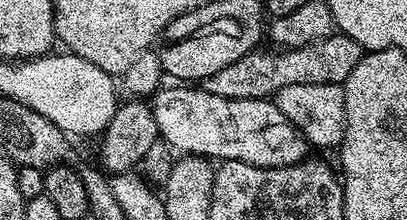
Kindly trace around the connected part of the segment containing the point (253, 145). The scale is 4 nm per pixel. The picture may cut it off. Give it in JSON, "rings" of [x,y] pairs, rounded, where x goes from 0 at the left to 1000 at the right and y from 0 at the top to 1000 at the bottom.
{"rings":[[[425,391],[388,405],[369,473],[391,627],[408,636],[430,691],[639,759],[717,755],[754,718],[757,641],[671,455],[555,445],[506,418],[499,395]]]}

